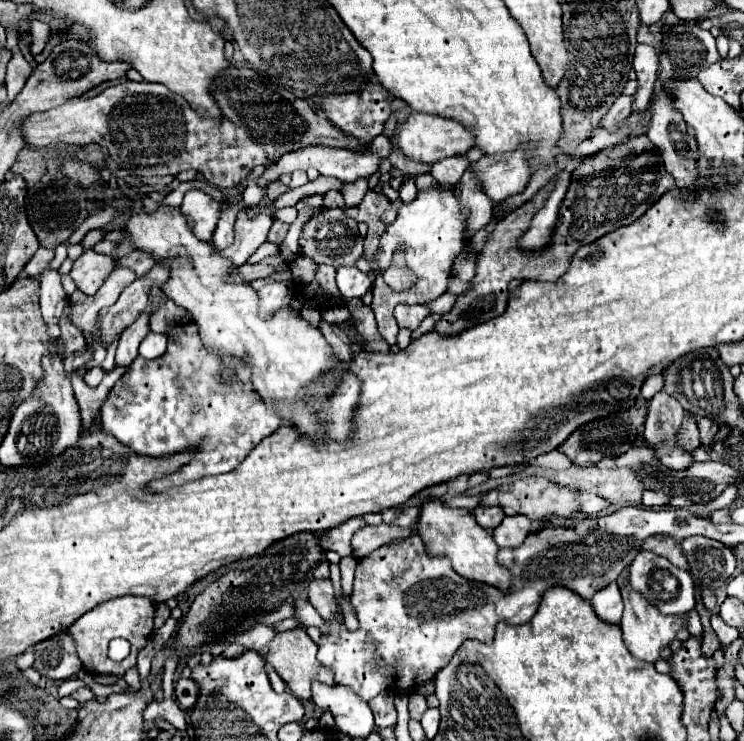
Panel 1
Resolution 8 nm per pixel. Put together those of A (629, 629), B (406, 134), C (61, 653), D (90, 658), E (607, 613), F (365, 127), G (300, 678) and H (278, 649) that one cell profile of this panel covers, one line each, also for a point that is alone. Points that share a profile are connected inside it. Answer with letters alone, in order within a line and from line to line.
A
B
C
D
E
F
G H

